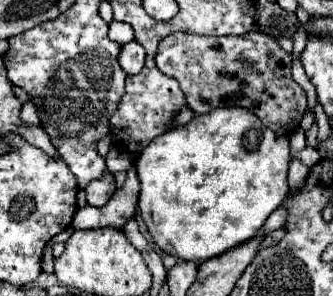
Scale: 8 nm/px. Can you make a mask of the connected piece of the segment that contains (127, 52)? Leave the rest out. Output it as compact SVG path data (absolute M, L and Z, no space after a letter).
M136 40L124 44L118 62L126 74L138 74L144 68L144 48Z

